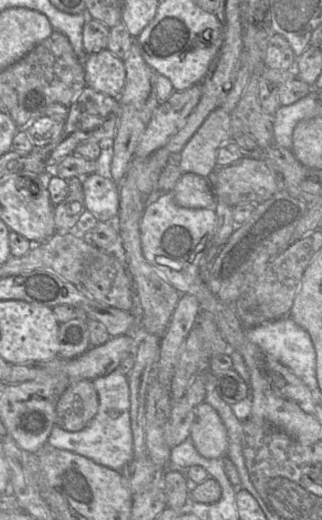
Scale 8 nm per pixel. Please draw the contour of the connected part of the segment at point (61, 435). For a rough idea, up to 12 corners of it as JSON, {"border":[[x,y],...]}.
{"border":[[128,379],[92,382],[98,412],[47,446],[121,472],[134,459]]}

